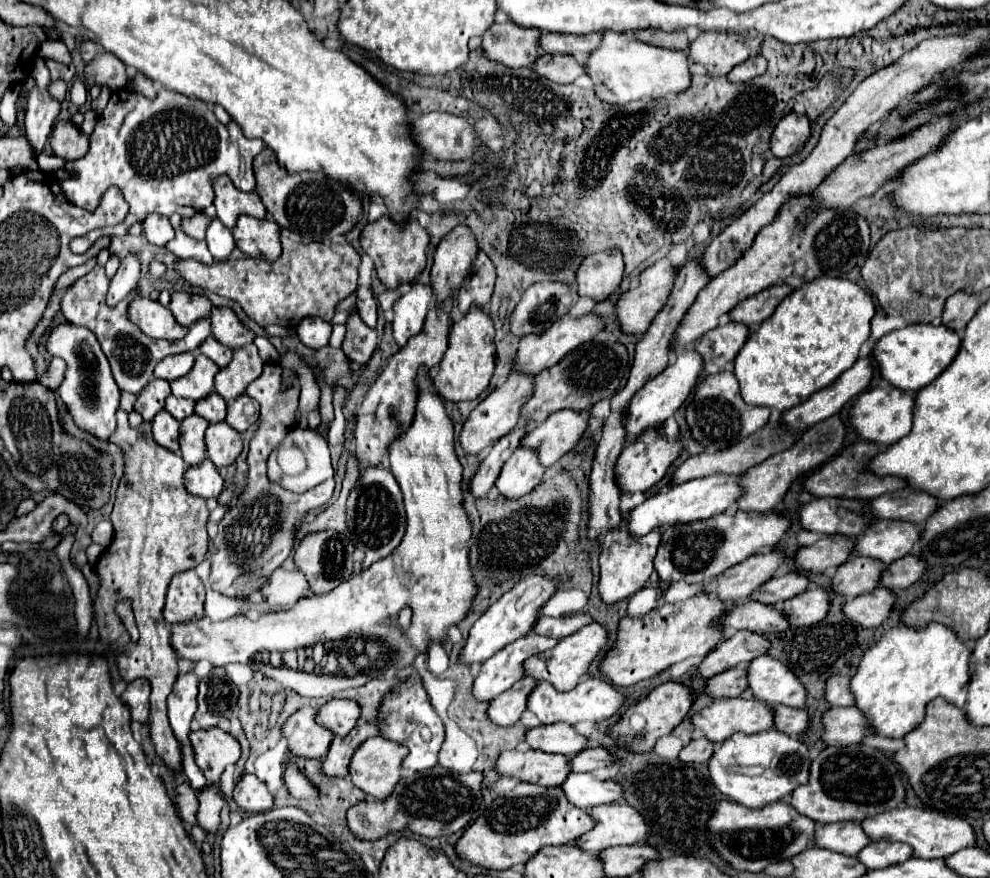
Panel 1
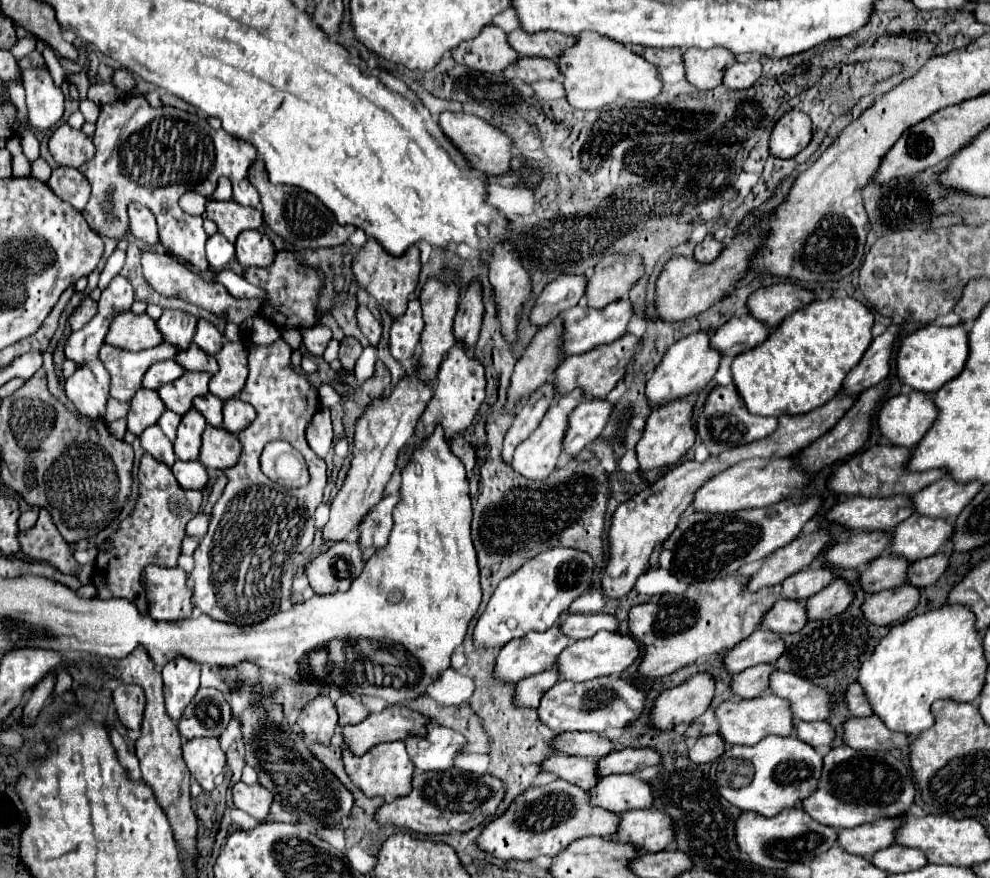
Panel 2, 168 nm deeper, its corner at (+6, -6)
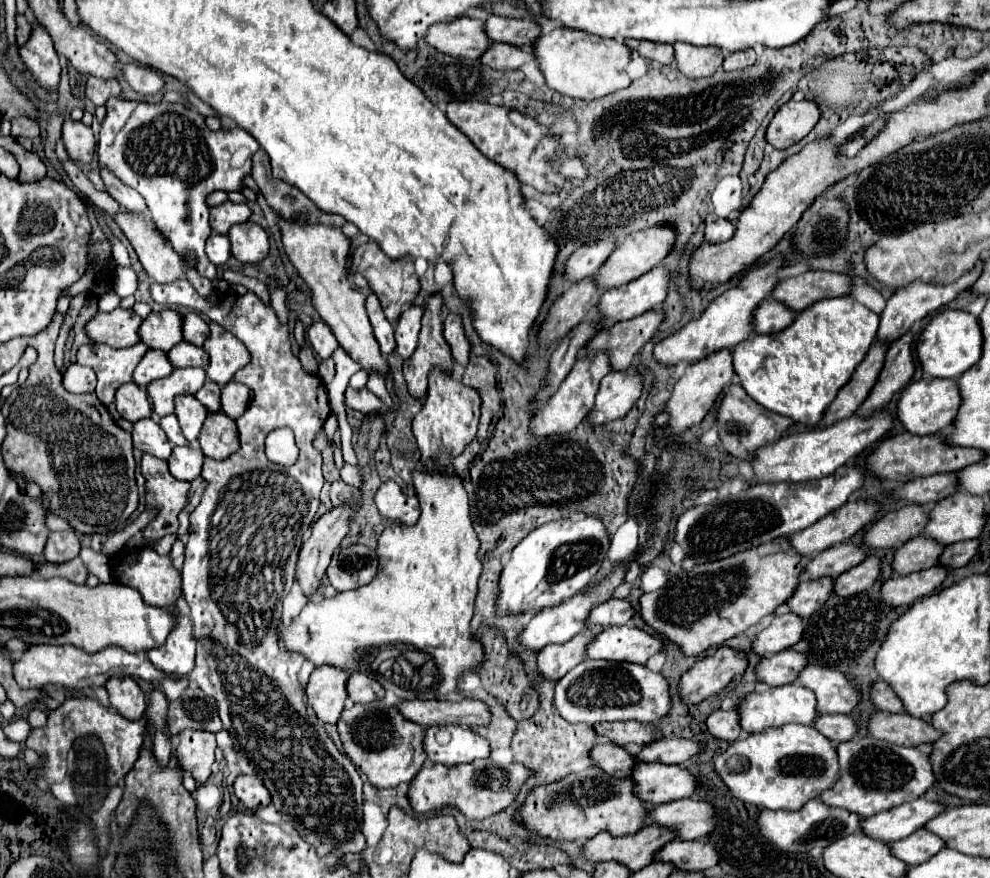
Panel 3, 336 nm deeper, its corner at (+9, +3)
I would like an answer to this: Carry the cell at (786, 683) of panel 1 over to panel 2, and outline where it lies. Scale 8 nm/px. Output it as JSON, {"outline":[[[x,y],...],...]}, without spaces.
{"outline":[[[774,671],[770,675],[770,691],[790,701],[794,719],[824,721],[830,715],[830,695],[794,673]]]}

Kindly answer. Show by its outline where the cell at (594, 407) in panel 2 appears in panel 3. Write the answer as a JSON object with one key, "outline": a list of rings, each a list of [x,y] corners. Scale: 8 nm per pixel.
{"outline":[[[611,370],[601,380],[589,420],[593,424],[607,424],[611,420],[623,418],[639,400],[641,390],[643,390],[643,378],[639,372],[627,374]]]}

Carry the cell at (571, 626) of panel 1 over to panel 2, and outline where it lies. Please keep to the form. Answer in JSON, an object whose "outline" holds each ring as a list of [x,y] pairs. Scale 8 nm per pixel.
{"outline":[[[590,613],[590,615],[568,615],[564,619],[560,619],[558,627],[562,629],[562,633],[566,633],[566,637],[570,639],[586,639],[592,637],[598,631],[616,631],[618,621],[608,615],[608,613]]]}

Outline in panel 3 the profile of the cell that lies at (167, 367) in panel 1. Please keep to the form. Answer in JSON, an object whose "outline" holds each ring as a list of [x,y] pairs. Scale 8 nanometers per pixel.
{"outline":[[[147,350],[145,356],[141,358],[141,362],[137,364],[135,372],[133,372],[133,382],[147,386],[153,380],[159,378],[167,378],[173,372],[173,366],[167,360],[167,354],[161,350]]]}

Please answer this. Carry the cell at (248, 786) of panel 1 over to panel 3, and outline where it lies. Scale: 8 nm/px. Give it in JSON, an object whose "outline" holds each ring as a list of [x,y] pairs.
{"outline":[[[237,776],[235,780],[235,796],[249,808],[249,810],[259,810],[265,808],[271,802],[271,796],[263,782],[257,776]]]}

